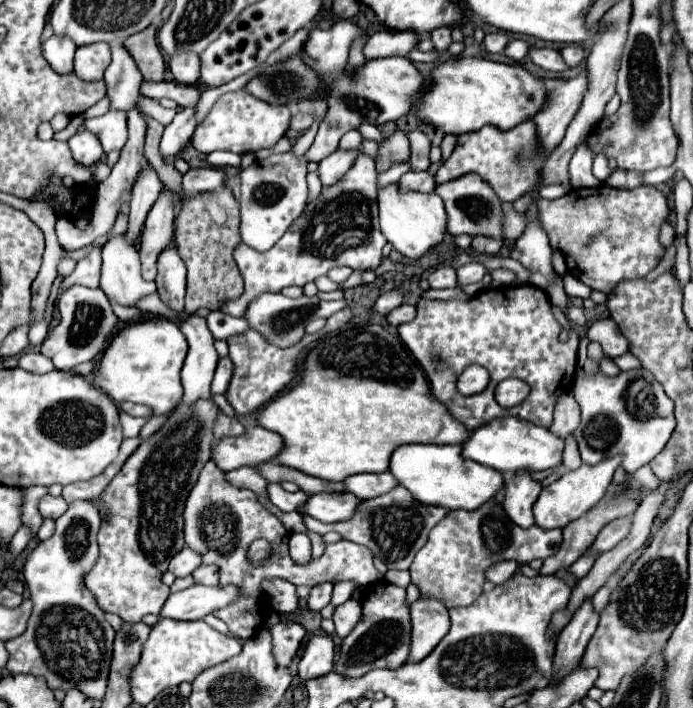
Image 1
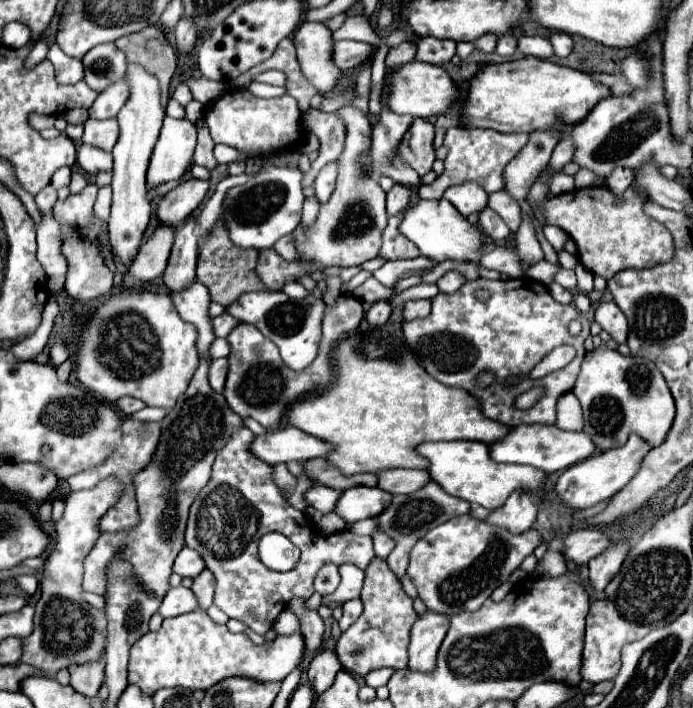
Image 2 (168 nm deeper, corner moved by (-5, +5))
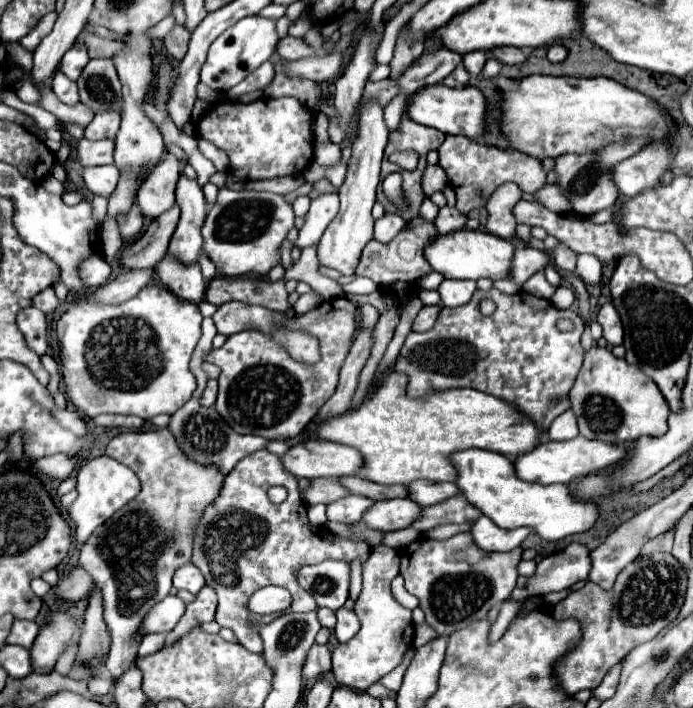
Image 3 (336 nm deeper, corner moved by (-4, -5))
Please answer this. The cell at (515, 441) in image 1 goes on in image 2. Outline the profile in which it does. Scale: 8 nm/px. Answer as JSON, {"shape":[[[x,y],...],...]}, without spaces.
{"shape":[[[523,424],[523,426],[517,426],[517,428],[511,428],[511,432],[489,446],[491,448],[491,458],[495,462],[503,462],[503,464],[529,464],[529,466],[535,466],[535,468],[541,468],[545,470],[547,474],[553,474],[553,472],[561,472],[589,456],[593,456],[597,452],[597,446],[593,444],[593,440],[589,438],[587,432],[565,432],[565,430],[559,430],[555,426],[543,426],[543,424]]]}

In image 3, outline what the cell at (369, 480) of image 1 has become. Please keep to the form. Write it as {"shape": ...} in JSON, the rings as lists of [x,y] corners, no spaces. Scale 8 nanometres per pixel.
{"shape":[[[410,482],[410,494],[408,498],[414,500],[420,506],[432,506],[436,502],[442,502],[450,496],[458,494],[458,488],[452,482]]]}

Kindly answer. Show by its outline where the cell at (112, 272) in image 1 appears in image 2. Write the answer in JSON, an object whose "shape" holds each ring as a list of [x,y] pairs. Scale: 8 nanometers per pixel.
{"shape":[[[139,64],[127,66],[127,84],[129,84],[129,100],[119,110],[117,122],[119,122],[119,140],[113,148],[113,204],[111,204],[111,218],[109,218],[109,238],[117,252],[117,256],[125,262],[125,266],[131,264],[135,258],[135,252],[139,250],[139,244],[143,240],[145,228],[149,224],[151,216],[151,204],[147,198],[147,186],[145,186],[145,172],[149,166],[149,158],[153,154],[155,142],[161,132],[161,124],[165,118],[163,104],[161,104],[161,90],[159,80],[149,74]]]}

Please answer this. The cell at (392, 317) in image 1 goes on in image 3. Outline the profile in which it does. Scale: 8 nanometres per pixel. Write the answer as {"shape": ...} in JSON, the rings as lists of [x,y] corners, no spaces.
{"shape":[[[422,306],[422,310],[418,312],[412,328],[414,328],[416,332],[426,332],[426,330],[430,330],[430,328],[434,326],[436,318],[438,318],[438,312],[440,312],[438,306]]]}

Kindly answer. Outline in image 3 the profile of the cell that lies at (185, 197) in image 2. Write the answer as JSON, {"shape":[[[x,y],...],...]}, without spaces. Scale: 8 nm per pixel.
{"shape":[[[172,206],[164,214],[152,220],[148,230],[142,234],[140,240],[126,246],[122,252],[122,264],[126,268],[152,268],[156,266],[168,250],[170,236],[178,226],[178,206]]]}

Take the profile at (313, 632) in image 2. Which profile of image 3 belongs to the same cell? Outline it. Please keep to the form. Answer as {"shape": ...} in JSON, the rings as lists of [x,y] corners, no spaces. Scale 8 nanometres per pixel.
{"shape":[[[314,644],[304,666],[302,666],[302,676],[304,678],[318,678],[324,672],[328,672],[330,666],[330,650],[324,644]]]}

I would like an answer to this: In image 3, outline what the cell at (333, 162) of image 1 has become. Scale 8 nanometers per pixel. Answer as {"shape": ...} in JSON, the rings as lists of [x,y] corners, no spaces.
{"shape":[[[330,192],[330,194],[320,194],[318,198],[312,200],[310,210],[306,214],[306,224],[300,228],[296,246],[298,248],[306,248],[312,244],[318,244],[320,236],[324,234],[326,226],[334,220],[336,212],[338,212],[338,194]]]}

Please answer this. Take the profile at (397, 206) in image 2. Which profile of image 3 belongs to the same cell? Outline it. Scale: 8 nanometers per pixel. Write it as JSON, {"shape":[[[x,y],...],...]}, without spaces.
{"shape":[[[386,212],[382,218],[376,220],[374,240],[378,240],[378,242],[390,242],[404,226],[406,226],[406,220],[402,216]]]}

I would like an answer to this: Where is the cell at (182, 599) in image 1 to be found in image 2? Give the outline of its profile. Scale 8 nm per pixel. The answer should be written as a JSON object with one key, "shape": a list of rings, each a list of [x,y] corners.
{"shape":[[[177,586],[177,588],[169,588],[167,594],[163,596],[163,604],[159,608],[159,614],[163,618],[173,618],[185,612],[193,612],[197,608],[197,600],[195,594],[189,588]]]}

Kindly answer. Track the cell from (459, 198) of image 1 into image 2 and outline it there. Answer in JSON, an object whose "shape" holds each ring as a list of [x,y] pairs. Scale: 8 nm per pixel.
{"shape":[[[461,184],[455,188],[447,188],[443,198],[449,200],[463,216],[481,212],[483,204],[487,204],[487,194],[477,184]]]}

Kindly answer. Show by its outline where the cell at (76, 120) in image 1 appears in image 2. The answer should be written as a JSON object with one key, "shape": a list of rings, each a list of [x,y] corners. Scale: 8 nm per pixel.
{"shape":[[[29,114],[29,124],[35,130],[45,130],[45,128],[53,128],[55,116],[45,116],[45,114]]]}

